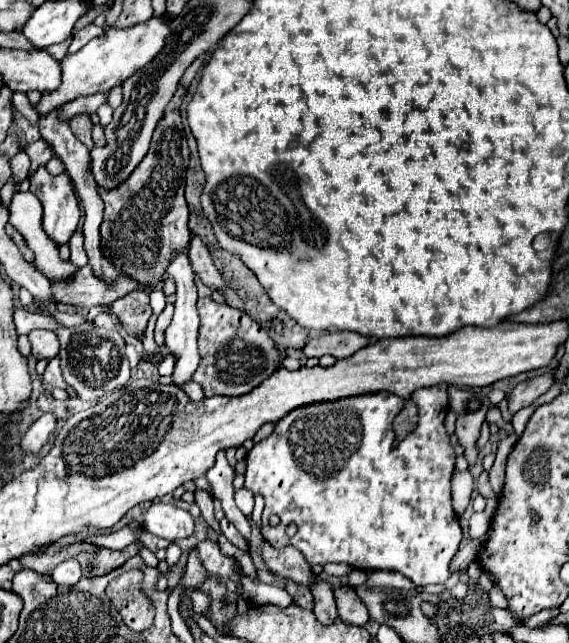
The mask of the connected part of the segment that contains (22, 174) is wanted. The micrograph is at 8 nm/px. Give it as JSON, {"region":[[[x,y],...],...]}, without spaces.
{"region":[[[21,150],[17,156],[13,156],[13,160],[11,160],[11,168],[13,168],[13,174],[15,174],[15,182],[19,184],[21,180],[25,180],[27,178],[27,174],[29,174],[29,164],[31,164],[31,160],[29,160],[29,154],[25,152],[25,150]]]}

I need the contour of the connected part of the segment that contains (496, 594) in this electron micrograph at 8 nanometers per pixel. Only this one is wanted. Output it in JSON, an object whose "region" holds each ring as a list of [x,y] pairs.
{"region":[[[494,585],[493,588],[490,590],[489,600],[491,606],[501,609],[505,609],[508,604],[505,595],[497,585]]]}

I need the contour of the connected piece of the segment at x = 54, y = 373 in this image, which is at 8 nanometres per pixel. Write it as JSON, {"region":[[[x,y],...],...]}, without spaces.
{"region":[[[59,356],[51,358],[45,374],[43,374],[43,388],[67,388],[63,376],[61,376],[61,368],[59,368]]]}

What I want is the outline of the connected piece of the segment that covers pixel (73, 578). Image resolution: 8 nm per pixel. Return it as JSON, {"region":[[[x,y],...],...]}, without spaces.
{"region":[[[65,560],[51,572],[51,578],[61,586],[75,586],[81,578],[81,566],[75,560]]]}

